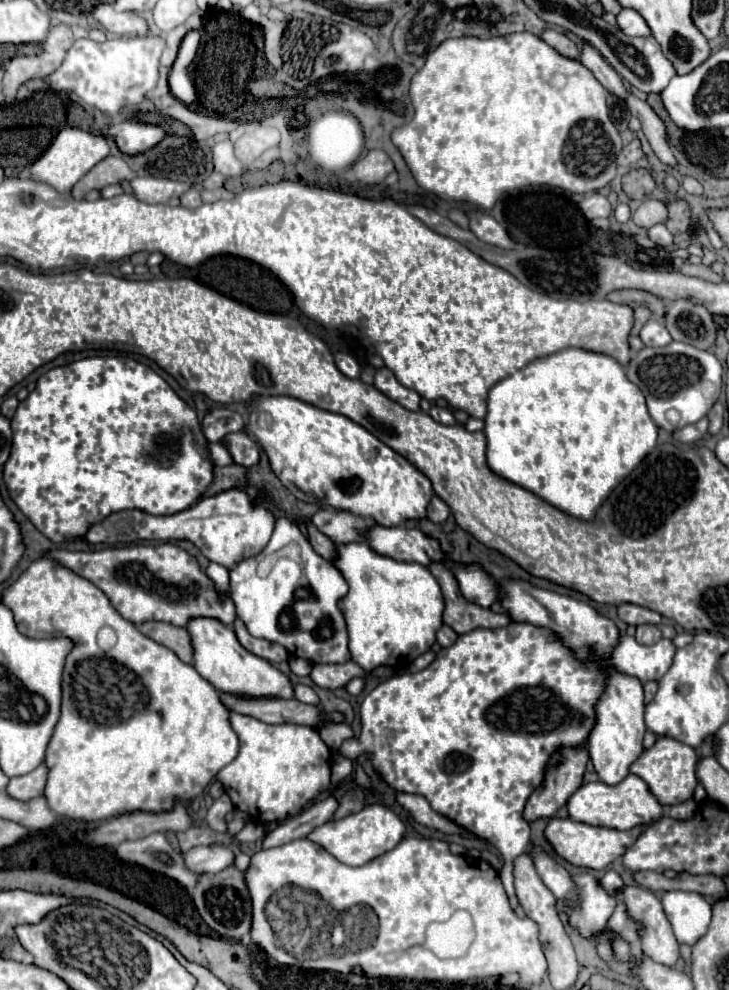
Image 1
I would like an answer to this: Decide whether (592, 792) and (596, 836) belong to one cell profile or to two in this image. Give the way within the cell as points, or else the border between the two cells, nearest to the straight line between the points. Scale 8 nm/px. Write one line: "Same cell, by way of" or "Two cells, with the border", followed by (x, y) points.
Two cells, with the border (570, 817), (575, 821), (587, 823), (587, 825), (618, 829), (619, 831), (628, 831), (635, 827), (646, 826)

